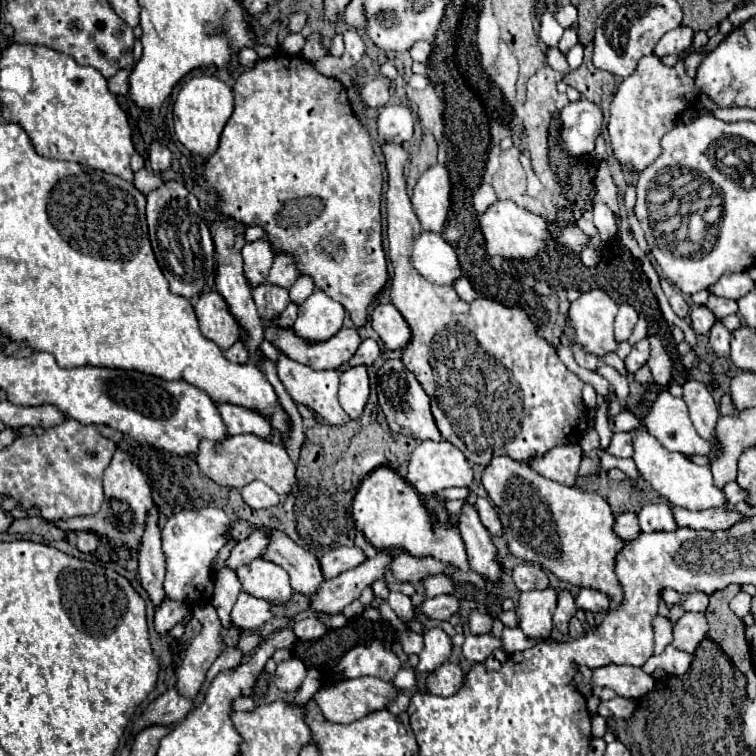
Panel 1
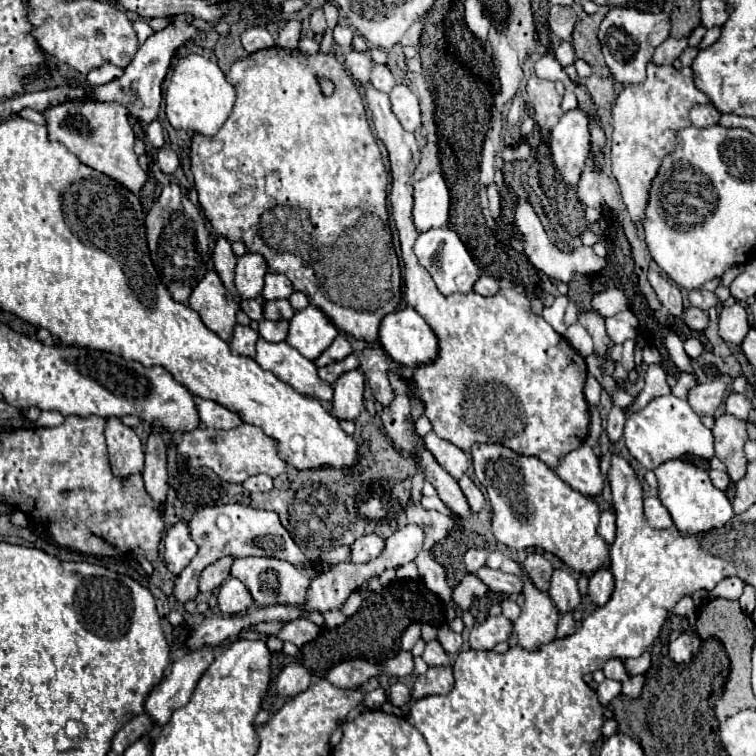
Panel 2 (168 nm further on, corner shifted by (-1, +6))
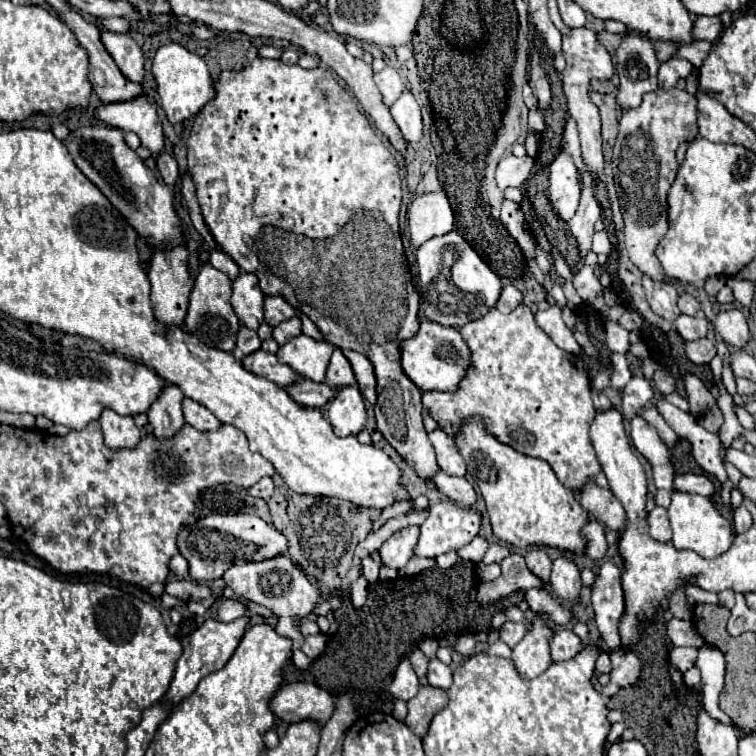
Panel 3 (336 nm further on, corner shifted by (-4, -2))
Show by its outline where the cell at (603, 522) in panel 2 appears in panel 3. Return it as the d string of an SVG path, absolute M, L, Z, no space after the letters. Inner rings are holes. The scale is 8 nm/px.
M590 521L590 523L584 525L582 533L584 533L584 537L588 539L586 557L590 557L590 559L602 559L602 557L606 555L606 551L608 551L604 527L602 527L598 521Z

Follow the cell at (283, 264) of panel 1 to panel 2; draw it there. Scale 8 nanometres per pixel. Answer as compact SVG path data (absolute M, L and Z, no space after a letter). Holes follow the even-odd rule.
M275 273L265 275L265 287L263 287L263 299L265 301L289 299L291 293L293 293L293 285L285 275L275 275Z

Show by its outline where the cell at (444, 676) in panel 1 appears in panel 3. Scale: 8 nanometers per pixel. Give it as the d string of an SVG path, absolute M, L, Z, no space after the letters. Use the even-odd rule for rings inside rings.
M432 685L420 687L418 695L408 701L408 715L404 723L418 735L424 737L430 719L448 705L448 693L444 689L436 689Z

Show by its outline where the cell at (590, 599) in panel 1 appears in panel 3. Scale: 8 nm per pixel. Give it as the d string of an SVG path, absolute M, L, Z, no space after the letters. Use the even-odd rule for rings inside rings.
M604 563L592 585L592 607L596 613L596 625L606 647L616 651L620 647L618 621L624 613L624 593L620 585L620 567L616 563Z

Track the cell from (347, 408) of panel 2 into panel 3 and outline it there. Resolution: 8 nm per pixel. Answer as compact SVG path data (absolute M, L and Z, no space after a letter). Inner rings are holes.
M344 387L334 397L328 419L334 427L334 433L340 437L358 435L364 429L366 423L366 409L364 409L364 397L358 387Z

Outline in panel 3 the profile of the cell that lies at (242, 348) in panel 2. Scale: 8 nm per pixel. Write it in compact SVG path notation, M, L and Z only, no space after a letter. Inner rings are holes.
M240 327L238 331L238 341L236 341L236 349L232 351L232 355L242 361L244 357L248 357L250 353L260 349L260 339L256 335L256 331L248 329L248 327Z

